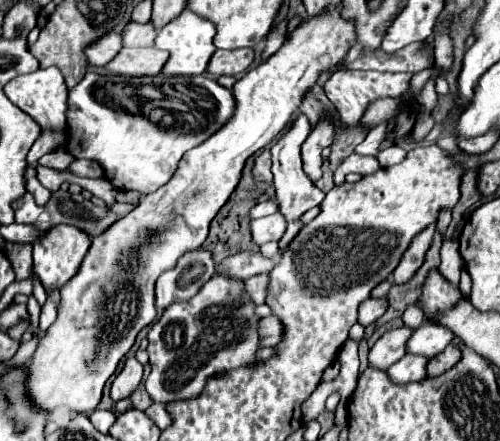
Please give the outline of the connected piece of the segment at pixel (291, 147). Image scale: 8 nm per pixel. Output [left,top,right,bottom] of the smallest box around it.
[270,114,324,252]

